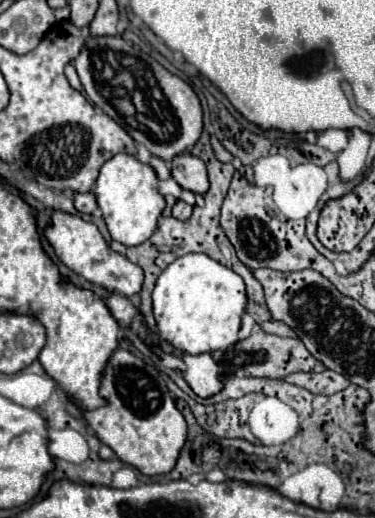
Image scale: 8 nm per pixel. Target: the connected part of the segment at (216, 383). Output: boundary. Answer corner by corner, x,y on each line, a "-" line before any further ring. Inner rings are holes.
177,352
177,356
185,362
187,370
183,372
183,376
197,396
207,398
223,388
223,378
231,368
221,368
211,354
191,356
191,354

